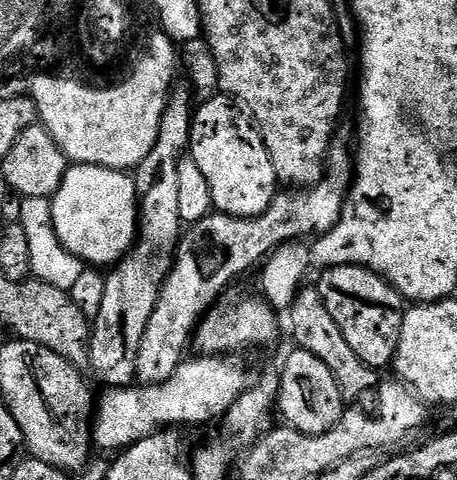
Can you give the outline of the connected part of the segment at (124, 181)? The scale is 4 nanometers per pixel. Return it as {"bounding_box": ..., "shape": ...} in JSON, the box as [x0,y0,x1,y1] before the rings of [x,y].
{"bounding_box":[51,165,139,267],"shape":[[[70,165],[51,201],[59,240],[90,267],[112,267],[133,249],[139,237],[137,190],[128,173],[102,166]]]}

